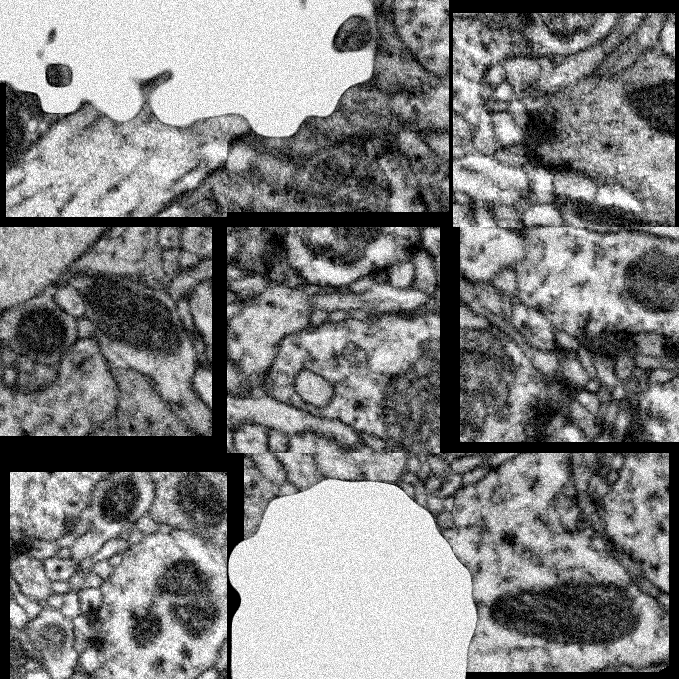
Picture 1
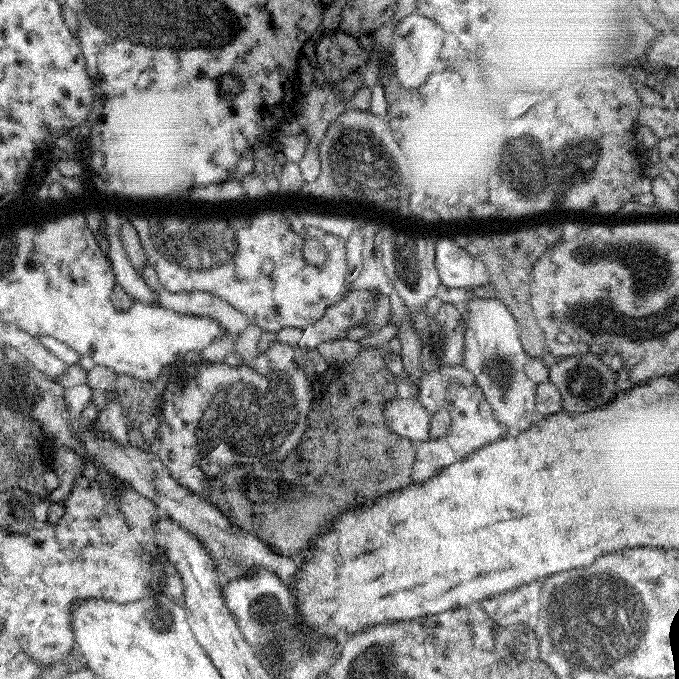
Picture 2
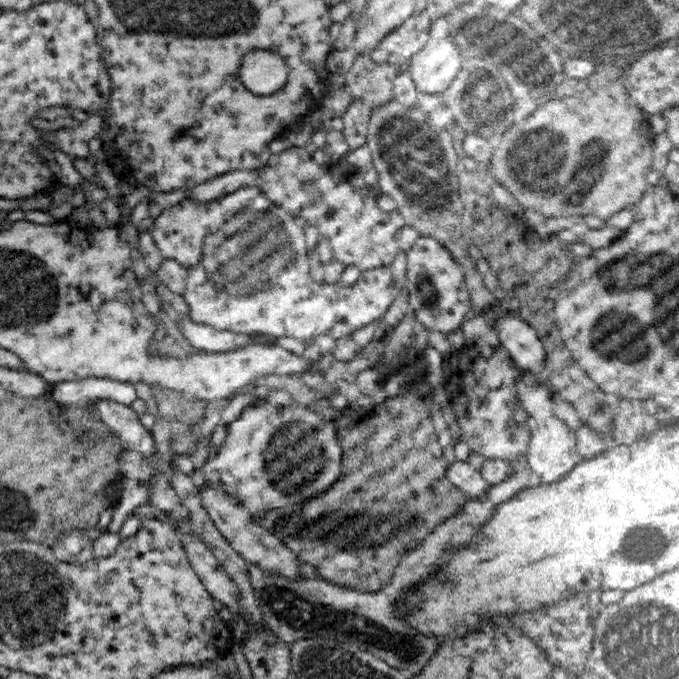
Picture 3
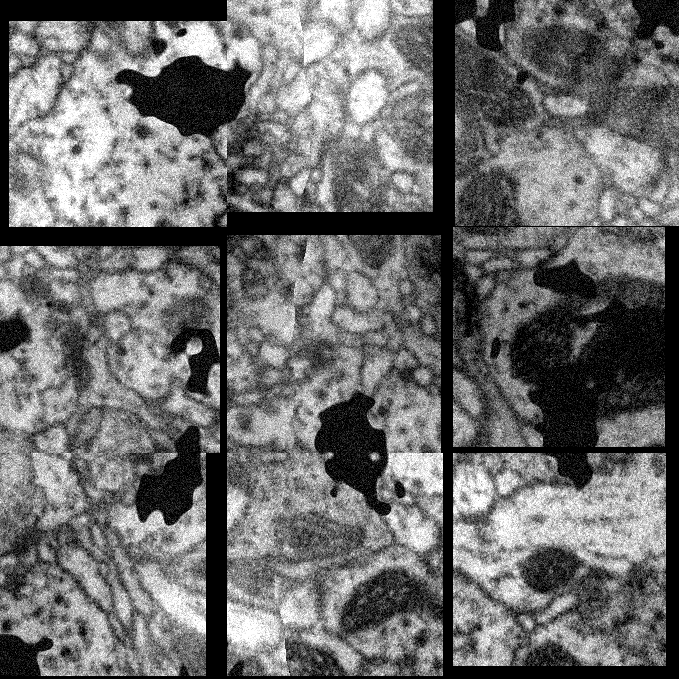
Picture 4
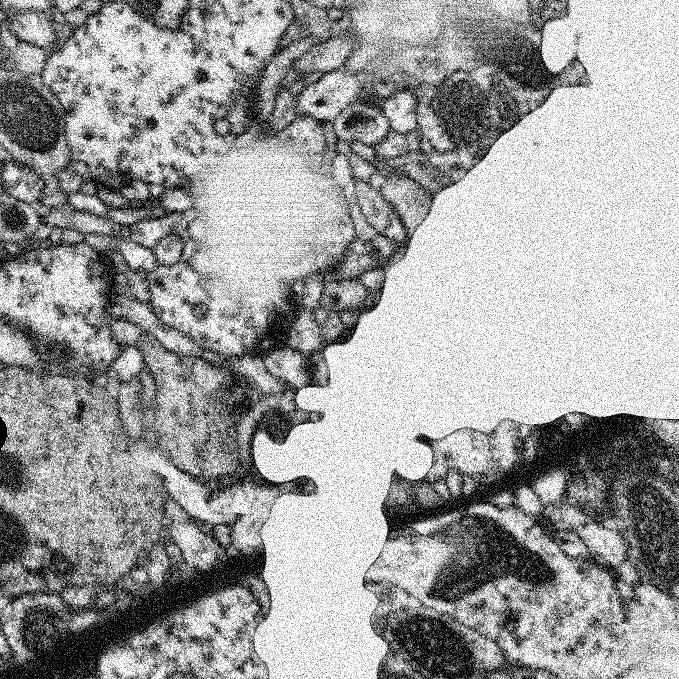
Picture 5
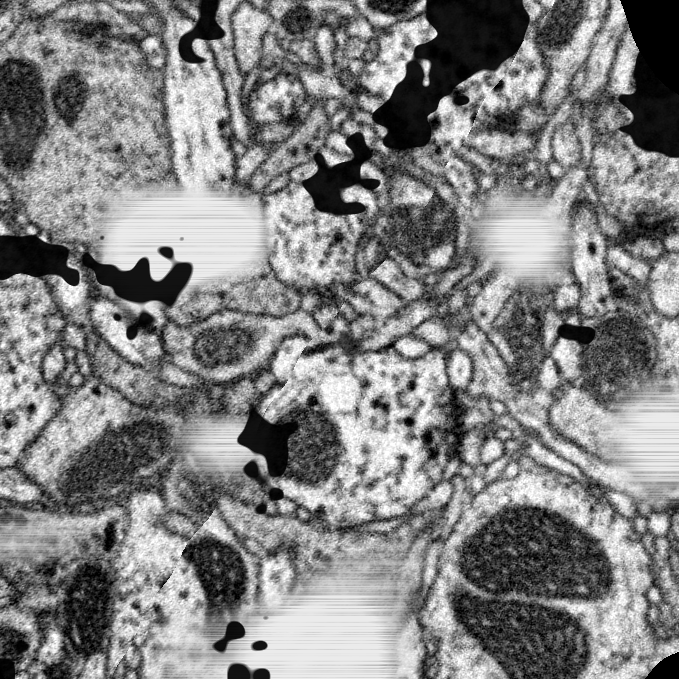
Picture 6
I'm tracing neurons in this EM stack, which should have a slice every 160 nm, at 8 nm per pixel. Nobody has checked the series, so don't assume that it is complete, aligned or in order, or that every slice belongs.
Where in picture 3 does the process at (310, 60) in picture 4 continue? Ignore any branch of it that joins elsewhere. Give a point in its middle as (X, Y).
(394, 0)

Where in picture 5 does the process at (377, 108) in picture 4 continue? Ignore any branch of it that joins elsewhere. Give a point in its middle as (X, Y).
(399, 109)

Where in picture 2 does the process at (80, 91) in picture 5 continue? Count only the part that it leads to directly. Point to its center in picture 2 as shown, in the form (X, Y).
(163, 19)

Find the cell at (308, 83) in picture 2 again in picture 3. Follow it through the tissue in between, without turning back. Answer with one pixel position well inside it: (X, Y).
(355, 123)

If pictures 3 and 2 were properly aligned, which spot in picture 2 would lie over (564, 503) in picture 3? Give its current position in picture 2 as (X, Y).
(523, 469)

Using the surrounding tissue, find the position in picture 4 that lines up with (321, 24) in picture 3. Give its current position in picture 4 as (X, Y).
(268, 64)

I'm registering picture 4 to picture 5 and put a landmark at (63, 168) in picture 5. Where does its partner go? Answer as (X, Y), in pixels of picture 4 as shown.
(39, 221)

